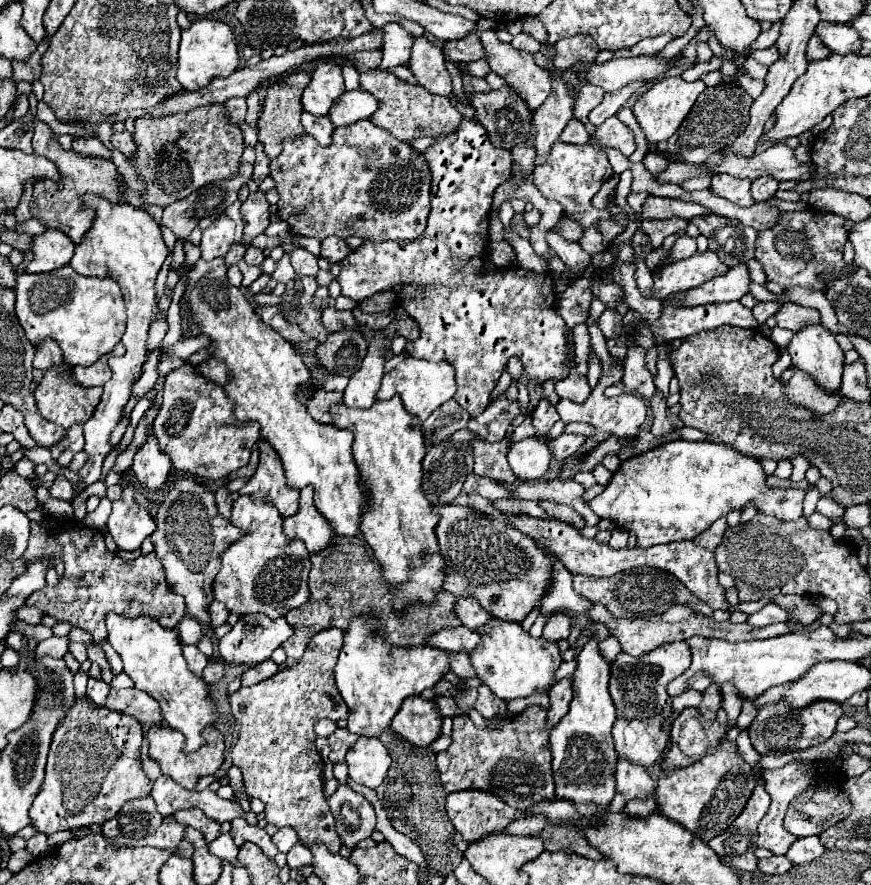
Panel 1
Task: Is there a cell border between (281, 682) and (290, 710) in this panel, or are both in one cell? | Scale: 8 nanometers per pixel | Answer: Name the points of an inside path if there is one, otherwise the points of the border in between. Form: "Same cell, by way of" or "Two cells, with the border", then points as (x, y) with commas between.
Same cell, by way of (290, 696)

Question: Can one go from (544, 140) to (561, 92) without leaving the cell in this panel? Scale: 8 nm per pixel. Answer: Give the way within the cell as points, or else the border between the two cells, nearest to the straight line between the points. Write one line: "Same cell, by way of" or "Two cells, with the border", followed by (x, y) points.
Same cell, by way of (561, 122)

